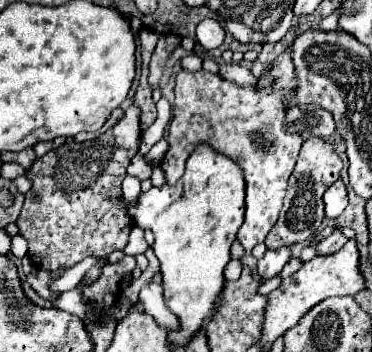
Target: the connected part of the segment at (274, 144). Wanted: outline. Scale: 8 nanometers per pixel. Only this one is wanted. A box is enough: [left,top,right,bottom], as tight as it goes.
[160,48,302,250]

